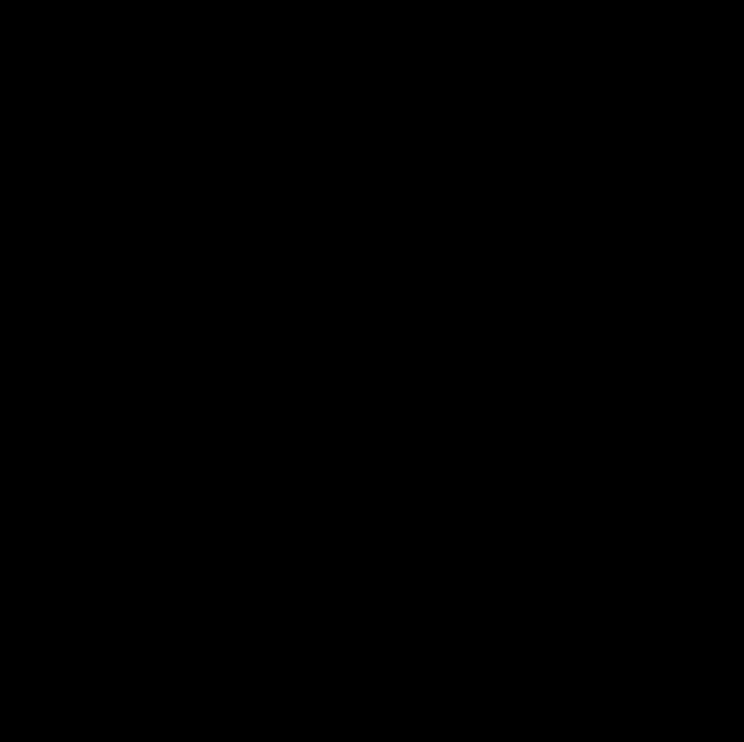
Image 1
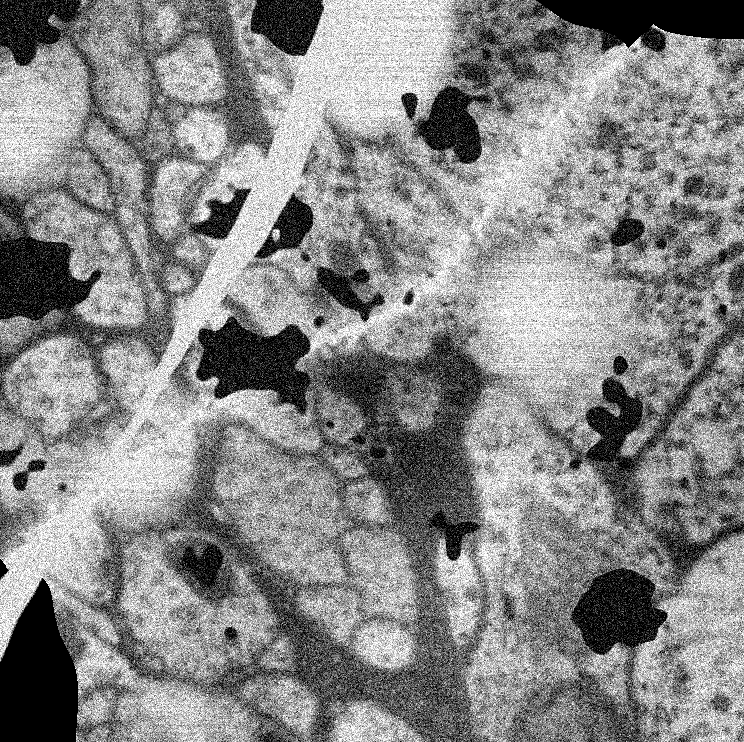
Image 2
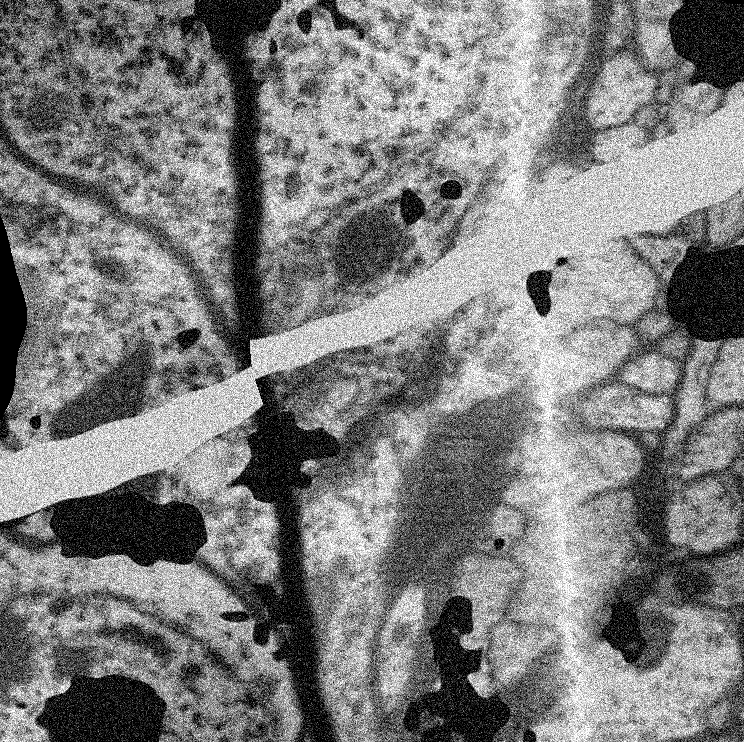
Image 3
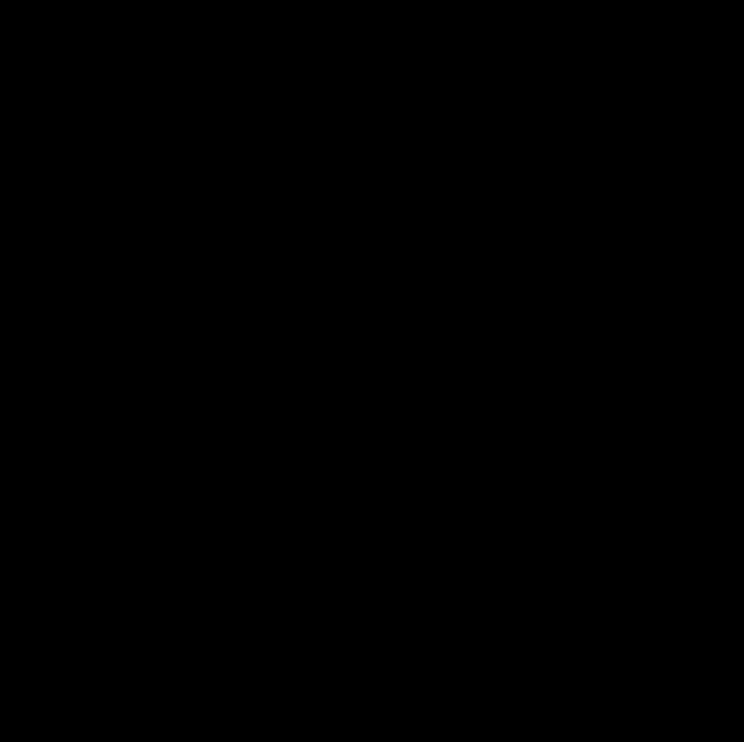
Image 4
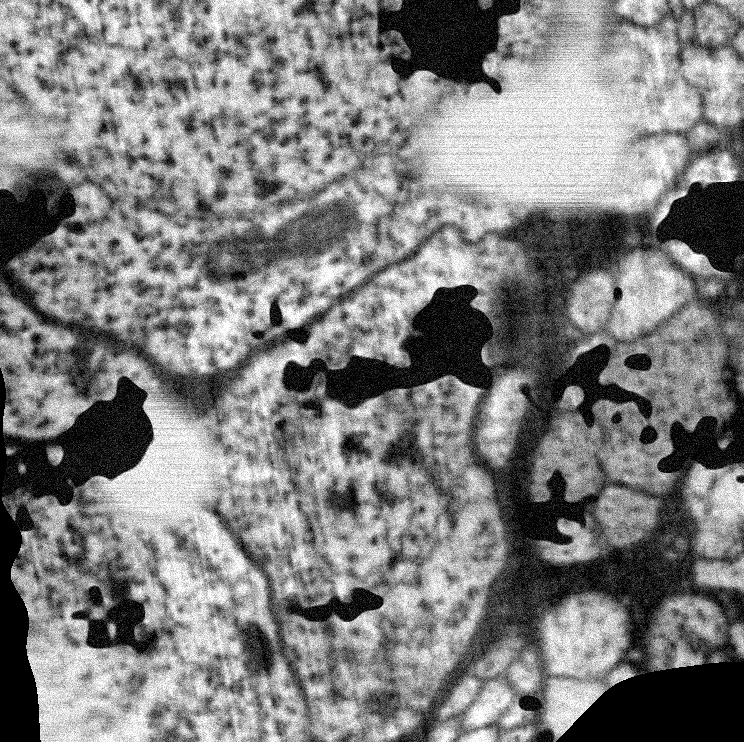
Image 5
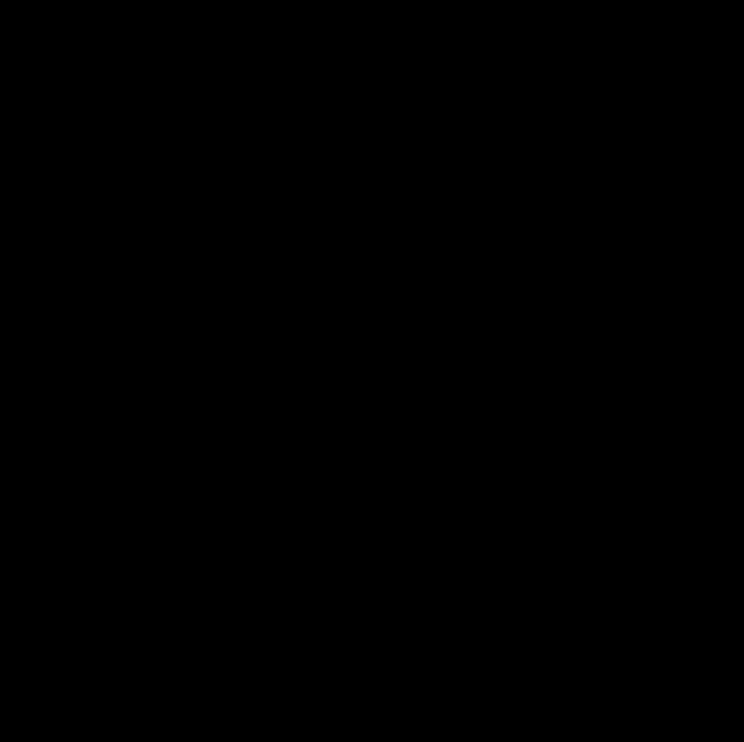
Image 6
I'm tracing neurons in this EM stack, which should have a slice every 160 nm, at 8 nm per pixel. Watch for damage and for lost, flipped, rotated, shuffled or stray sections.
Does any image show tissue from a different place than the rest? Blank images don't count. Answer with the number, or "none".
none

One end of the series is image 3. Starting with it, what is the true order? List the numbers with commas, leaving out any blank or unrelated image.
3, 2, 5

